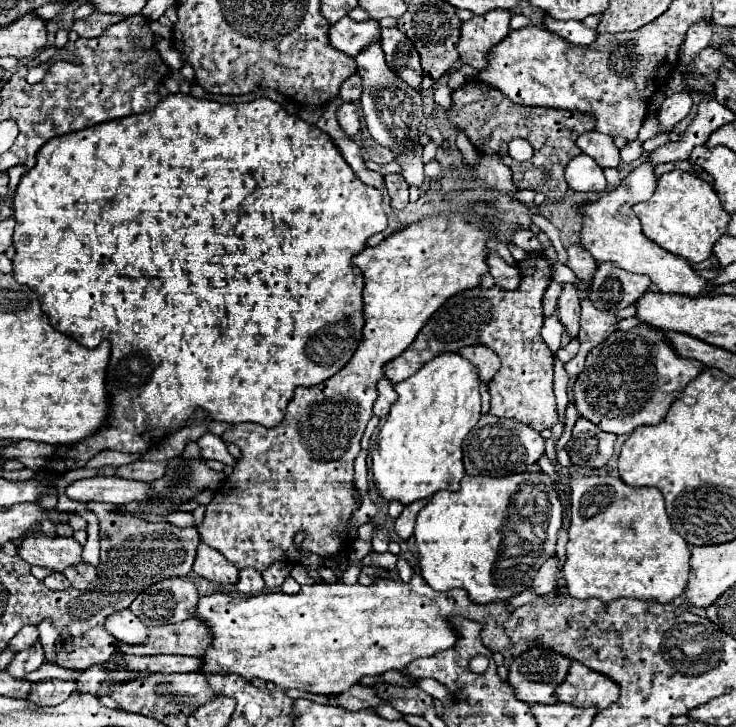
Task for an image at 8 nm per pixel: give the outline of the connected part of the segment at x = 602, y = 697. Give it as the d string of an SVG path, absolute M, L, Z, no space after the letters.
M571 662L565 682L557 686L557 700L577 708L603 710L617 702L619 686L611 678L589 670L581 662Z

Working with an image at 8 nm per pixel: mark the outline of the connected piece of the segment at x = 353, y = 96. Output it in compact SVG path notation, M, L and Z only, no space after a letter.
M353 74L351 78L347 78L347 82L341 84L341 92L339 98L343 102L357 102L361 96L361 76Z

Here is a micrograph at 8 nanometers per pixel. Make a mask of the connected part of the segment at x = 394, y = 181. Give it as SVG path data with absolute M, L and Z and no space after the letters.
M396 173L385 174L383 180L385 180L385 188L391 196L391 208L403 210L409 202L409 184L405 182L403 176Z

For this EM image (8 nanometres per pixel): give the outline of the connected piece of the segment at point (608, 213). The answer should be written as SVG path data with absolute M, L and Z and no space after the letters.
M645 162L639 168L635 168L613 192L605 194L595 204L587 204L581 208L583 216L583 228L579 232L579 244L595 258L597 264L611 262L627 272L633 274L645 274L651 278L651 282L659 288L659 292L669 294L685 294L685 296L697 296L707 290L707 282L695 274L695 270L679 256L673 256L671 252L665 252L661 246L651 242L641 232L639 218L631 212L633 204L643 202L645 198L653 196L655 180L653 174L655 166Z

